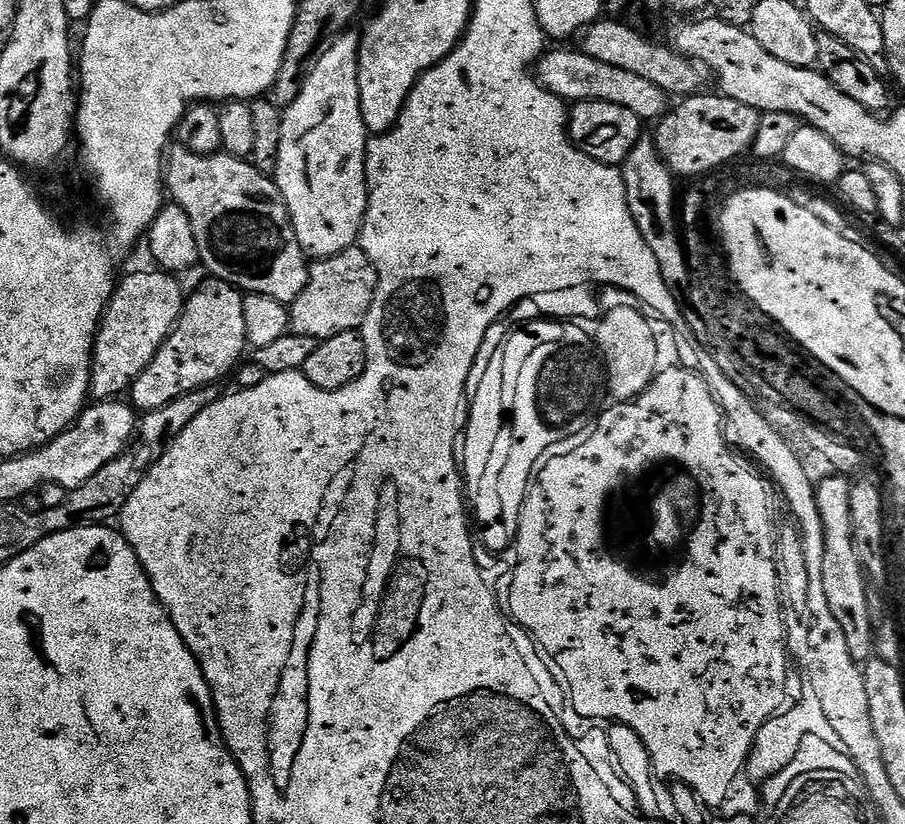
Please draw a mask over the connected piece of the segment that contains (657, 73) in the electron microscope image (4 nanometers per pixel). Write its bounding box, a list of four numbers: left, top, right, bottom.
[582,18,710,98]

